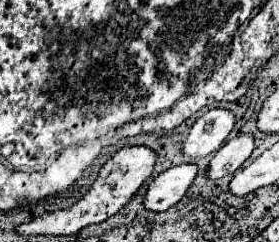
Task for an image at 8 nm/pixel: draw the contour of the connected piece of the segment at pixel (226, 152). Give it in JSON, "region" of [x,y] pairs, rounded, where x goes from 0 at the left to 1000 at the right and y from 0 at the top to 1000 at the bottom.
{"region":[[[853,558],[839,574],[824,574],[760,649],[760,665],[738,698],[738,731],[746,740],[789,740],[789,731],[832,723],[896,649],[903,616],[910,616],[910,574],[896,558]]]}

